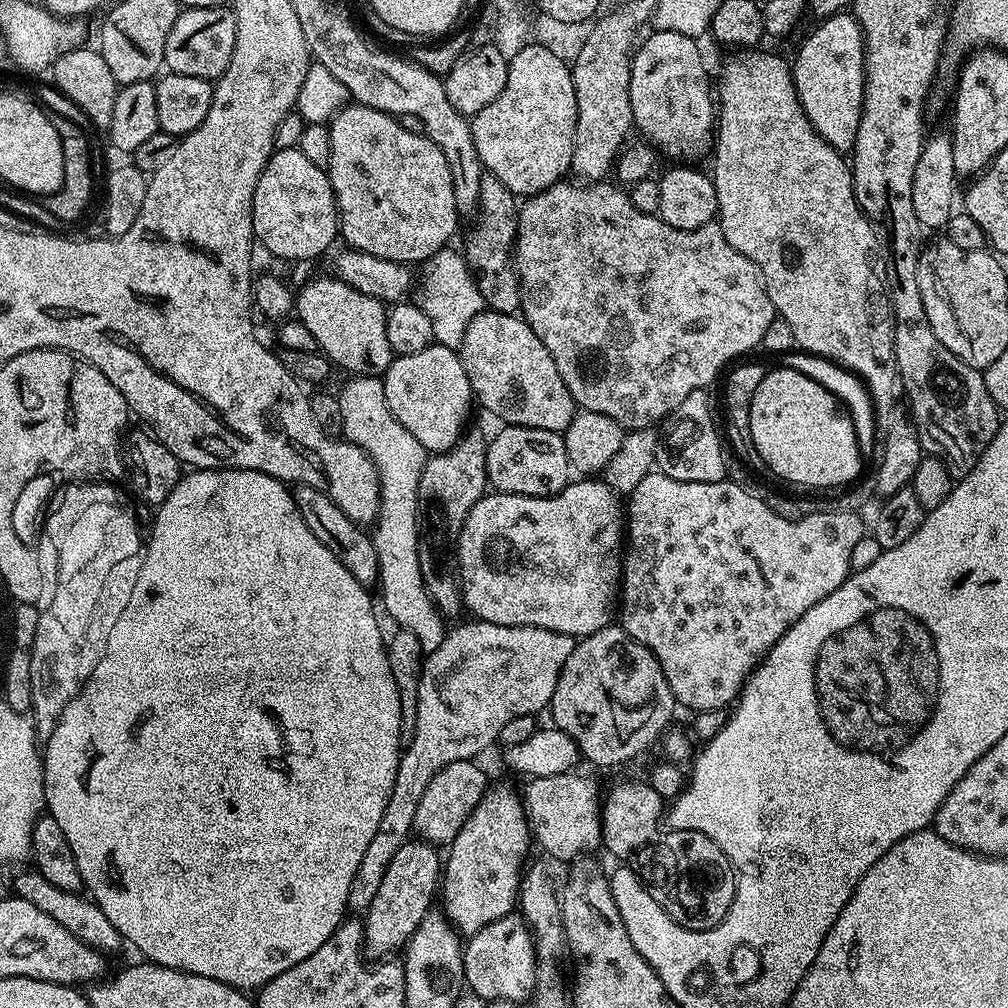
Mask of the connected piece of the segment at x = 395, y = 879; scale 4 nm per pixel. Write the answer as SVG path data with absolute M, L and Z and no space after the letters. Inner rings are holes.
M412 838L402 845L398 854L394 854L390 866L386 866L386 878L382 878L382 886L378 886L378 895L374 898L372 905L366 909L366 915L363 917L364 948L376 955L373 957L388 958L399 953L407 945L414 930L418 930L418 922L422 922L422 918L433 907L432 899L435 896L437 899L438 885L442 880L442 856L441 853L439 856L436 852L439 851L433 845Z

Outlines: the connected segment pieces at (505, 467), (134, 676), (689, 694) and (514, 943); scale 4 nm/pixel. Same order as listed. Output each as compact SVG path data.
M515 426L501 429L496 437L488 440L486 450L486 474L495 491L523 496L553 496L569 484L570 465L561 433Z
M201 468L189 473L189 476L188 473L181 475L174 490L170 490L168 497L155 509L156 521L152 524L152 533L149 536L147 533L146 536L148 560L141 562L140 584L133 586L132 600L125 602L124 616L117 618L116 632L108 636L108 656L101 658L100 665L92 672L92 680L85 679L80 691L64 707L50 738L43 745L44 803L47 815L58 822L62 834L66 834L66 842L70 842L70 850L74 850L74 862L78 862L87 895L99 906L102 914L106 914L106 918L114 922L121 937L127 943L129 940L144 955L141 957L145 961L179 972L198 974L202 978L214 978L231 988L259 990L278 974L290 970L290 966L298 966L302 958L310 958L310 954L314 954L314 950L318 950L318 946L322 946L322 942L326 942L326 938L330 938L330 934L334 934L337 926L346 919L350 882L354 882L354 874L362 863L362 857L366 855L366 849L370 846L374 833L378 831L378 825L382 823L382 814L386 814L386 806L394 790L394 778L398 774L402 751L400 691L390 670L386 636L380 633L380 620L376 617L377 605L374 600L372 605L372 600L368 597L369 589L359 584L354 574L350 574L350 570L346 570L346 566L342 566L342 562L338 562L338 558L334 558L334 554L330 554L330 550L326 550L326 546L322 546L322 542L314 538L314 533L310 526L306 526L294 502L289 485L265 472L245 468Z
M659 470L649 472L626 500L626 547L622 552L622 591L618 596L618 624L626 635L646 646L658 658L662 666L662 674L666 674L666 682L670 686L672 696L681 709L689 708L692 712L716 712L719 708L727 709L739 697L740 691L748 681L752 672L790 630L806 610L810 610L818 602L822 602L842 582L847 580L852 567L850 553L858 538L866 534L866 524L860 521L860 512L812 512L809 511L801 520L778 518L774 510L770 510L767 499L755 496L755 491L738 486L730 479L718 482L678 482L678 478L670 478Z
M513 914L482 926L478 934L467 937L464 944L464 982L484 1002L515 1000L523 1002L536 990L536 941L523 916Z

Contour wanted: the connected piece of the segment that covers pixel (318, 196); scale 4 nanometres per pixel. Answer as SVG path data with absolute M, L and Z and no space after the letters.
M299 147L276 148L272 157L266 162L262 174L258 178L258 186L254 186L254 202L252 203L252 234L257 245L260 244L272 256L280 260L316 260L335 240L338 240L340 230L340 213L336 207L336 195L332 189L332 183L328 180L328 173L325 169L314 166L314 162L308 161L306 154L300 152Z

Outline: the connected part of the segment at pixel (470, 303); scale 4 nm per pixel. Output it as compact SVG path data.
M449 246L438 250L429 260L423 261L424 289L420 292L418 303L434 326L435 343L459 349L466 334L466 326L470 326L472 319L485 311L486 305L476 285L473 269L467 259L461 253L459 256L454 248Z

